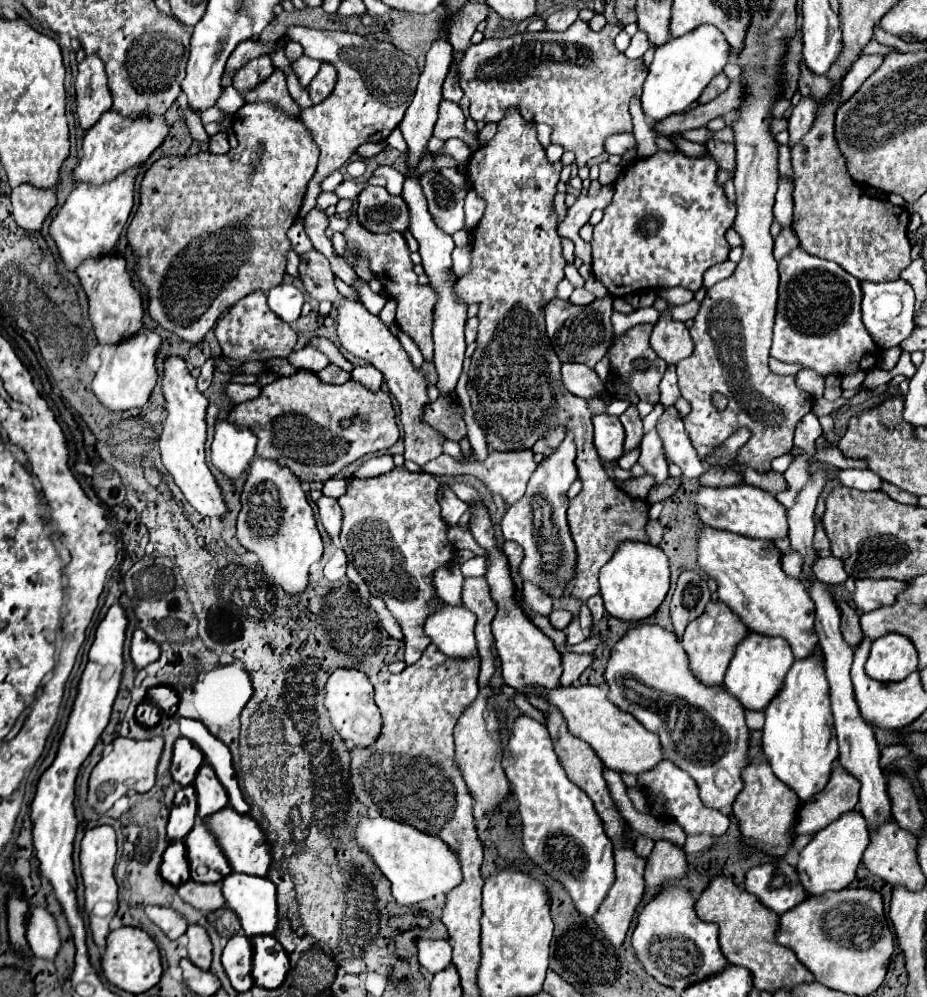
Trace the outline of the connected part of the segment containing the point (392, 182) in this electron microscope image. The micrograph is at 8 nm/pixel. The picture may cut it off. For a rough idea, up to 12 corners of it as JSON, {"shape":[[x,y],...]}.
{"shape":[[391,166],[377,168],[375,176],[387,178],[387,190],[401,194],[403,174]]}

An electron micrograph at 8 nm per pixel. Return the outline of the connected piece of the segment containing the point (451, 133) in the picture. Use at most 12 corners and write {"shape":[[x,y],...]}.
{"shape":[[443,100],[433,136],[441,140],[467,138],[459,104]]}

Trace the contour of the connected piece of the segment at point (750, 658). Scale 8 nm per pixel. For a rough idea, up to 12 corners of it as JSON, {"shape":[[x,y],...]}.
{"shape":[[749,632],[723,686],[765,710],[795,658],[783,638]]}

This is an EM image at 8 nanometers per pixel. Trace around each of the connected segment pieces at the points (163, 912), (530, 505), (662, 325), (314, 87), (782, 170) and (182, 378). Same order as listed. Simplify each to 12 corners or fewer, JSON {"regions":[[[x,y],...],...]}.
{"regions":[[[147,906],[145,914],[171,940],[183,936],[187,920],[167,906]],[[565,440],[501,520],[523,580],[565,596],[577,556],[565,514],[577,480]],[[663,310],[651,332],[667,366],[691,356],[683,322]],[[323,64],[309,84],[313,104],[323,102],[337,84],[333,64]],[[780,145],[779,177],[793,179],[791,149]],[[167,358],[163,466],[189,504],[223,518],[205,462],[207,398],[183,358]]]}

